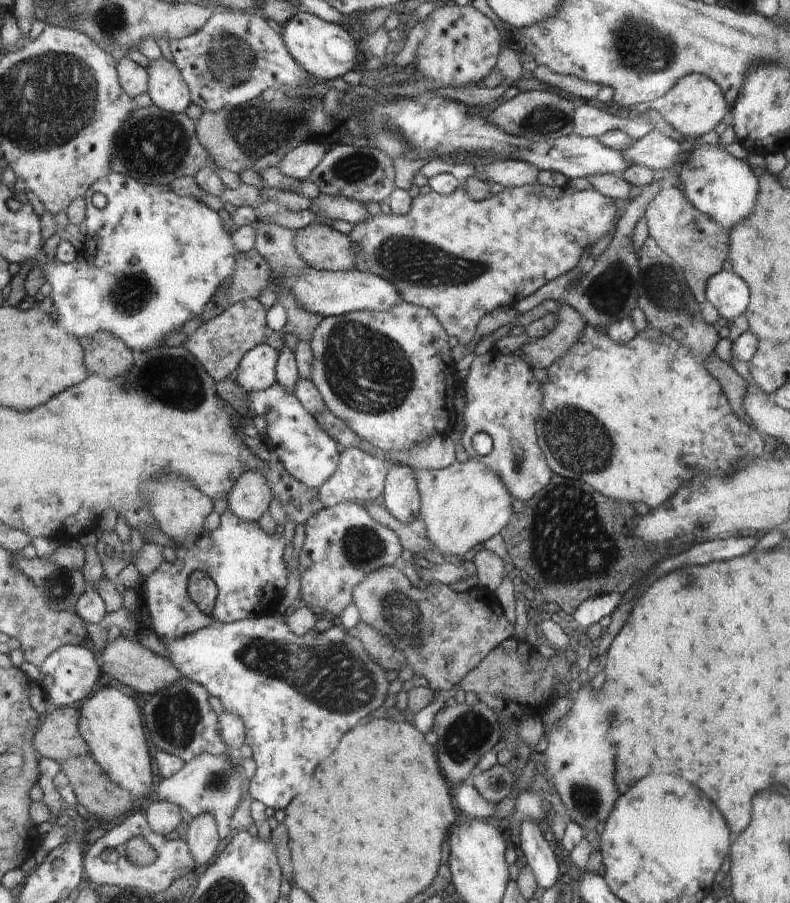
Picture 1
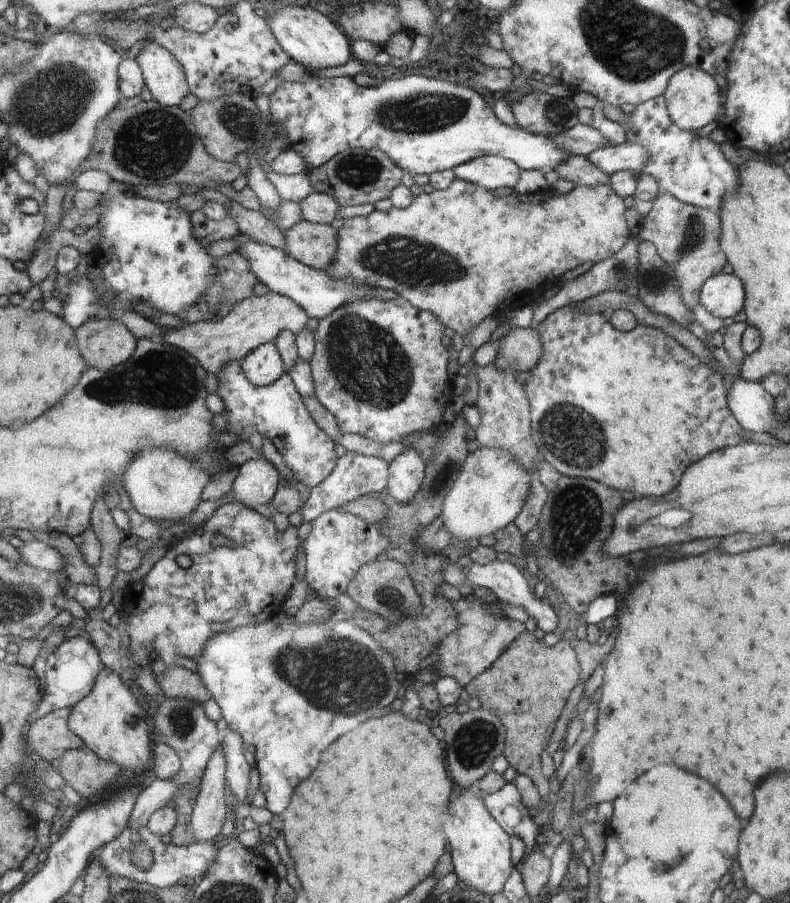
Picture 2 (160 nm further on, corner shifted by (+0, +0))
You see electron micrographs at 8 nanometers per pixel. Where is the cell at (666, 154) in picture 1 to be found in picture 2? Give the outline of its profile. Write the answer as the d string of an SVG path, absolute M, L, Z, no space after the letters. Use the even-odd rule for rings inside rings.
M626 141L618 146L602 146L588 154L587 160L598 166L603 174L612 175L624 170L642 173L650 156L652 154L646 146Z

